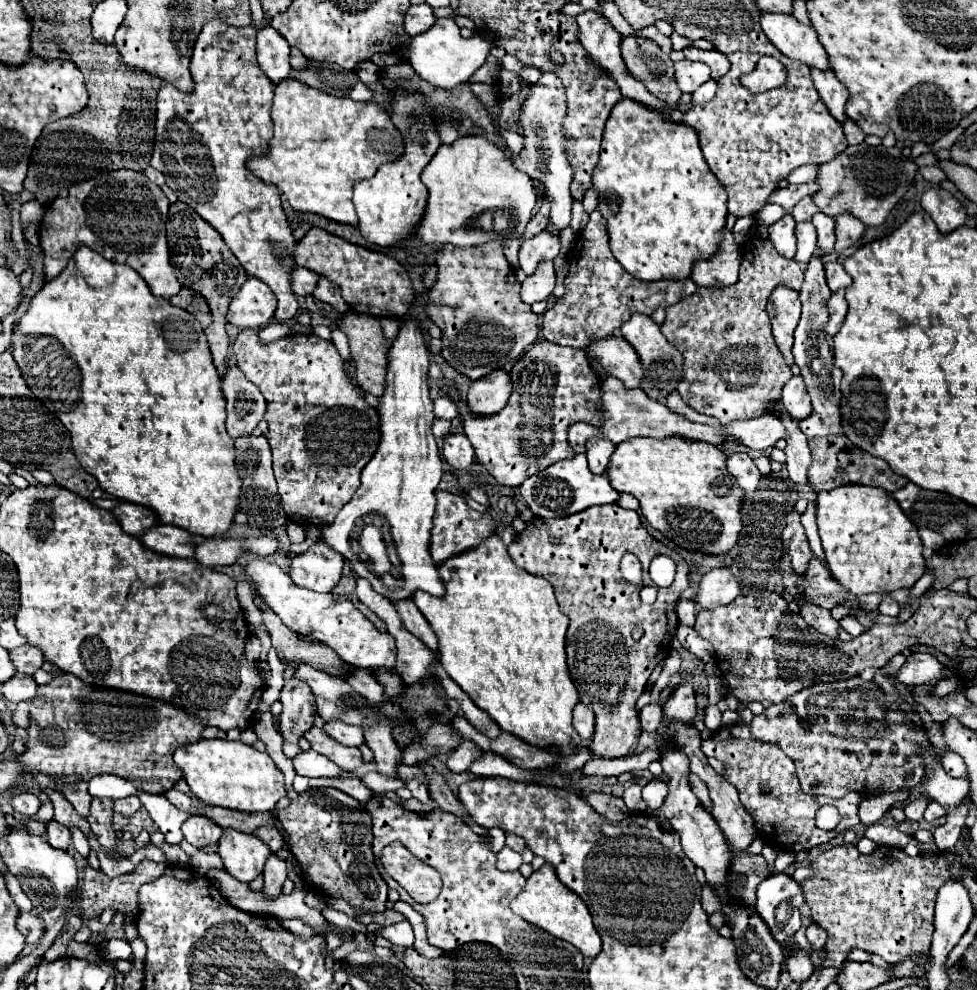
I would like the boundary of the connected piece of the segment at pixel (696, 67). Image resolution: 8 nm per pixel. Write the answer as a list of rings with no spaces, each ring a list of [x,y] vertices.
[[[688,59],[678,61],[674,69],[676,69],[676,83],[682,93],[694,93],[702,83],[710,79],[708,65],[696,61],[688,61]]]

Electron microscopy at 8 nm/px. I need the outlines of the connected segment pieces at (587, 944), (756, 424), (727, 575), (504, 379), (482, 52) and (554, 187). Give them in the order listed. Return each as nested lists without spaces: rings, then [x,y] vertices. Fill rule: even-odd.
[[[544,863],[538,871],[534,871],[520,895],[510,903],[510,909],[526,919],[528,923],[548,931],[550,935],[572,943],[584,957],[594,959],[600,953],[600,935],[592,925],[592,917],[588,913],[588,907],[576,893],[572,893],[566,885],[560,885],[560,879],[554,873],[554,867]]]
[[[772,413],[750,421],[730,423],[724,427],[724,433],[734,435],[738,441],[742,441],[742,445],[756,451],[766,451],[768,447],[774,447],[778,439],[786,439],[788,435],[784,421]]]
[[[718,567],[702,577],[694,599],[696,603],[700,603],[702,609],[712,609],[718,605],[732,603],[740,593],[742,583],[732,575],[732,571],[726,567]]]
[[[496,369],[478,381],[472,383],[468,391],[468,405],[470,411],[476,415],[494,415],[498,413],[512,391],[512,379],[508,371]]]
[[[438,19],[434,27],[428,29],[428,33],[412,37],[408,45],[408,61],[418,73],[418,77],[440,89],[456,89],[458,85],[468,83],[472,73],[486,61],[488,55],[490,43],[486,39],[482,39],[480,35],[464,39],[460,35],[460,27],[450,19]]]
[[[544,73],[540,81],[532,87],[532,93],[524,101],[522,115],[518,117],[518,125],[524,127],[524,149],[520,157],[514,159],[514,167],[522,173],[528,173],[532,179],[540,179],[546,185],[546,193],[550,199],[550,225],[558,231],[570,225],[570,183],[572,169],[564,153],[564,135],[562,135],[562,117],[566,115],[564,103],[564,87],[556,73]]]

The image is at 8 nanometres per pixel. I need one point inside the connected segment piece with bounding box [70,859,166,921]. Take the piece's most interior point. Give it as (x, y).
(97, 892)

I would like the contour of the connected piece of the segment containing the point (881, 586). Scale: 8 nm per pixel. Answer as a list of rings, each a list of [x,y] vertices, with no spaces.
[[[840,485],[840,489],[832,489],[828,493],[818,493],[816,499],[816,523],[822,539],[822,547],[826,553],[826,563],[832,575],[852,593],[880,593],[880,591],[896,591],[902,587],[912,587],[926,571],[926,561],[922,557],[922,541],[918,537],[918,529],[908,521],[896,499],[884,491],[870,485]]]

